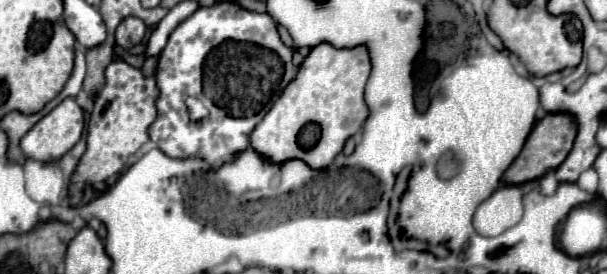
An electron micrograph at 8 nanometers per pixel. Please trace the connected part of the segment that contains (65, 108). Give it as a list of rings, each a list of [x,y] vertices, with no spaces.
[[[66,98],[20,140],[20,148],[26,158],[50,164],[80,140],[82,128],[82,108],[78,108],[74,98]]]

